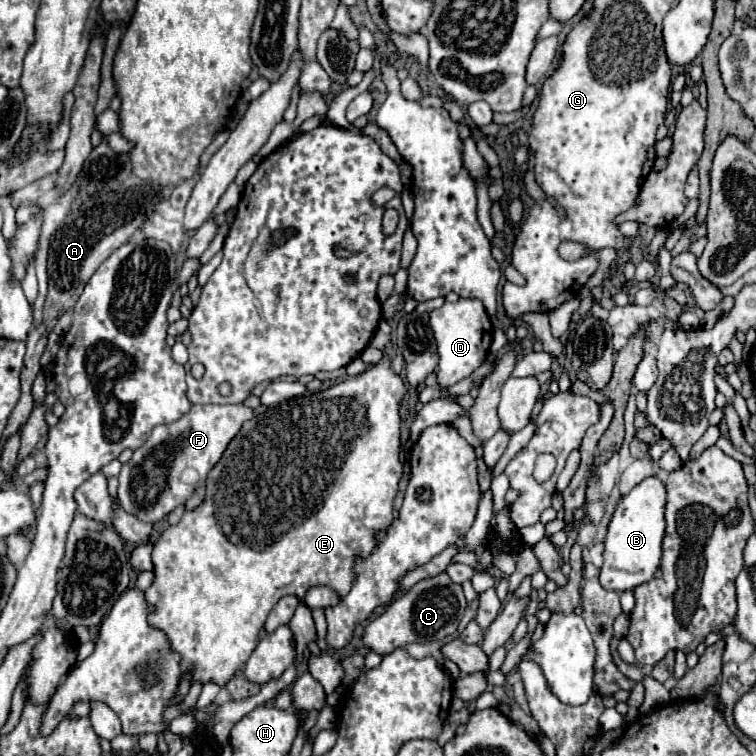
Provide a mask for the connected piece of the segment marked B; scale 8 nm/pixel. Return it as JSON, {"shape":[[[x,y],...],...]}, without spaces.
{"shape":[[[659,477],[643,479],[629,495],[625,495],[609,523],[603,551],[601,585],[609,591],[633,591],[635,587],[649,583],[659,571],[663,557],[663,535],[665,535],[665,503],[667,491]]]}

